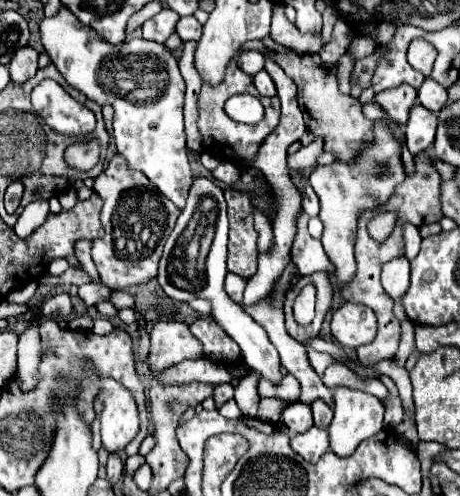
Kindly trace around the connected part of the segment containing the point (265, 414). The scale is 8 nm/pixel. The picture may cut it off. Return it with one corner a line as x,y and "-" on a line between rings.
262,398
259,402
257,418
264,422
277,424
280,420
281,412
289,405
289,402
282,401
279,398

